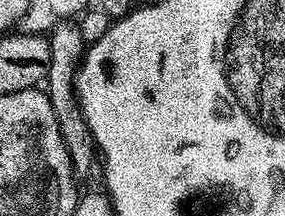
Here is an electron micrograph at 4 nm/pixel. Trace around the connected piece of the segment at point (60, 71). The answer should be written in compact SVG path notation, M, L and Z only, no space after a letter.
M70 21L60 22L54 30L50 31L51 67L47 69L45 79L45 93L53 104L53 112L57 116L57 124L61 132L61 140L71 157L71 166L76 179L82 180L91 174L91 165L97 162L97 147L89 128L85 124L82 112L79 111L79 100L75 96L75 73L85 53L83 34L77 27L71 26Z

